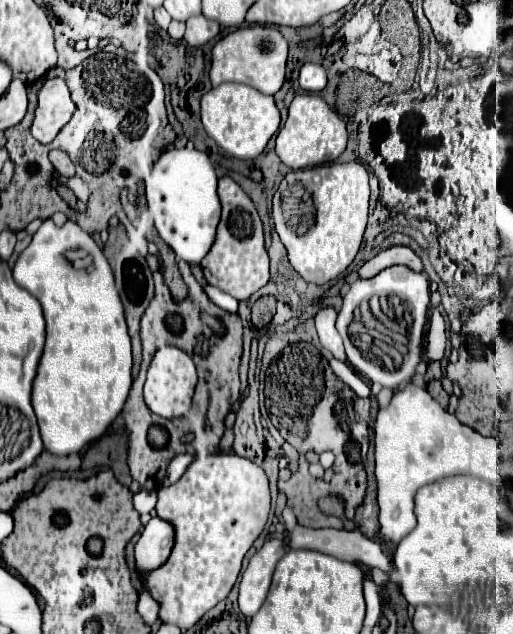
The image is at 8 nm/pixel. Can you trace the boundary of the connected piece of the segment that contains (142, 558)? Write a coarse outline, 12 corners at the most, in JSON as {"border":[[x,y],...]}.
{"border":[[151,518],[135,544],[137,570],[169,558],[173,524]]}

